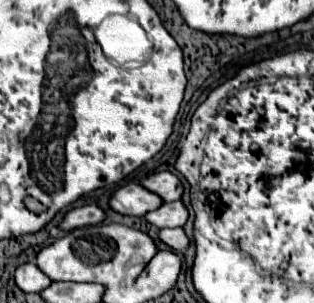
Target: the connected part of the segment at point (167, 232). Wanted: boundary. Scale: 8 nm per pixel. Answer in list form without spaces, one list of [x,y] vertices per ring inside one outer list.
[[[182,227],[176,229],[160,229],[160,239],[174,251],[184,251],[190,245],[190,239]]]

